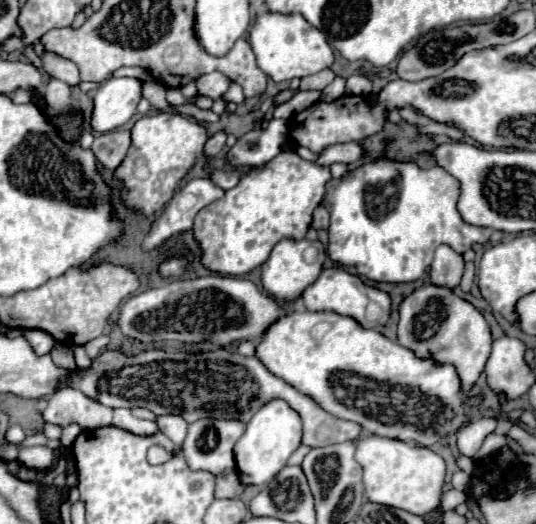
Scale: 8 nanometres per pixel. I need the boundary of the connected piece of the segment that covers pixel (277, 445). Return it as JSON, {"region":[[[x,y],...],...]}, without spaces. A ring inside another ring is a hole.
{"region":[[[268,401],[262,405],[254,417],[248,421],[246,431],[242,433],[240,441],[234,447],[236,465],[242,475],[244,485],[266,485],[272,481],[280,469],[286,465],[288,457],[298,449],[302,437],[302,421],[300,415],[286,403],[286,401]]]}

